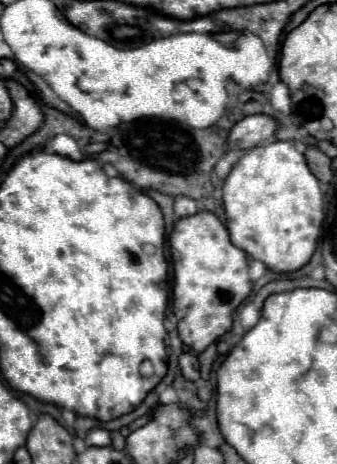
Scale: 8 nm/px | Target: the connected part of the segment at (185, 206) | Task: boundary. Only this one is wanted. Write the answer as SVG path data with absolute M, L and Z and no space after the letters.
M177 196L175 198L175 214L179 218L185 218L187 214L197 214L199 212L199 204L189 198L189 196Z

